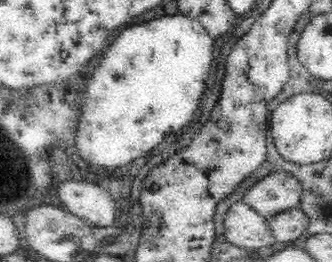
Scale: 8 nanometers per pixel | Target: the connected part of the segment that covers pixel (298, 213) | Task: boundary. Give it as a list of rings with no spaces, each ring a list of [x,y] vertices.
[[[300,206],[289,207],[268,218],[276,242],[283,245],[299,238],[309,226],[309,222],[310,218]]]

